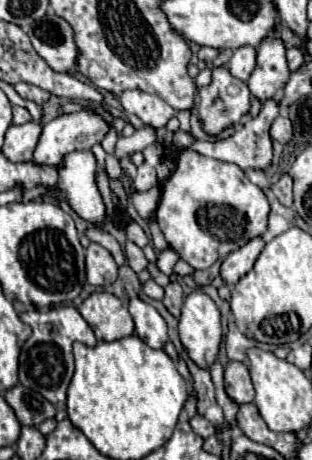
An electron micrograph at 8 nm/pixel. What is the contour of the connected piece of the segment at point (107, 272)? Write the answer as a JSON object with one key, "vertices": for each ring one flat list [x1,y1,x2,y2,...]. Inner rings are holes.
{"vertices":[[90,243,86,249,86,275,88,283,96,287,112,285,118,279,118,265,108,249,98,243]]}

